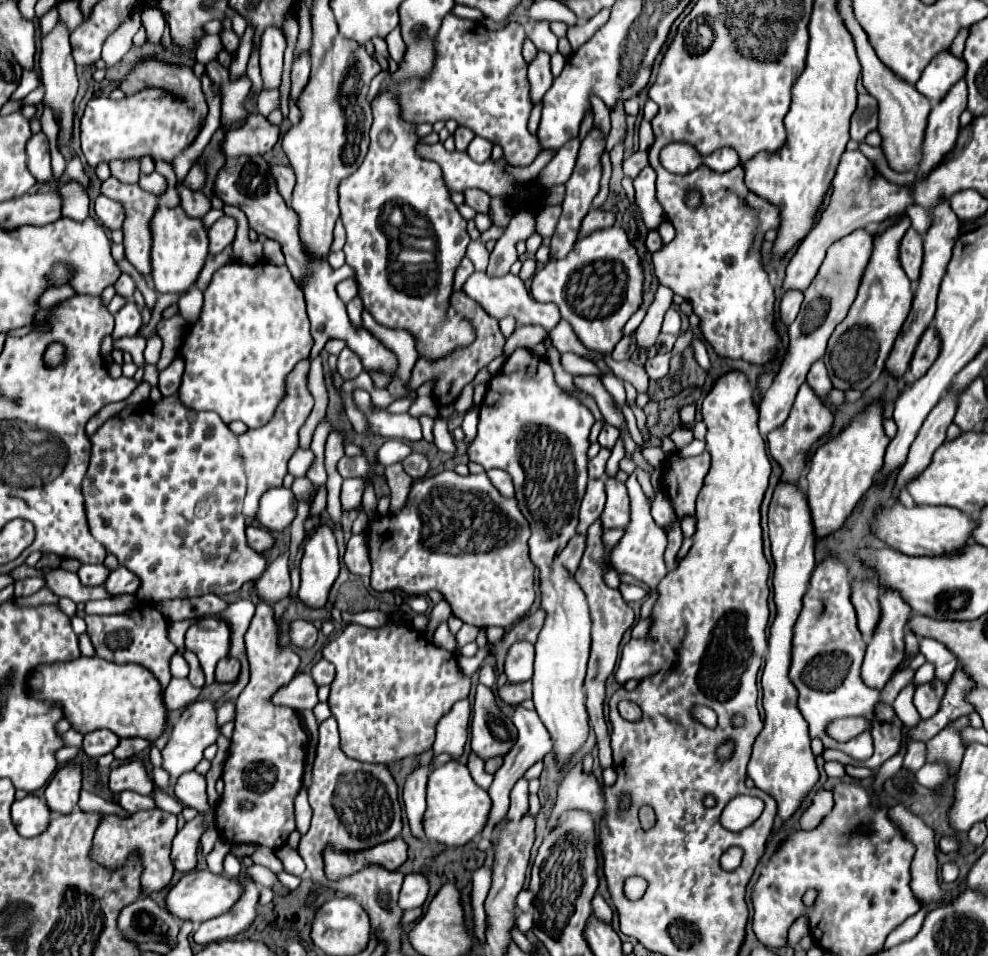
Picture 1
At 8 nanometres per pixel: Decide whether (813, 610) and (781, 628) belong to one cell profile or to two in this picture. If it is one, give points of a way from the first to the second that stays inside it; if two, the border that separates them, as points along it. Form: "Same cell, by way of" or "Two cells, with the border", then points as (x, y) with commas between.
Two cells, with the border (798, 706), (798, 690), (795, 690), (794, 684), (789, 678), (792, 637), (795, 622), (798, 620), (803, 607), (803, 598), (816, 565)

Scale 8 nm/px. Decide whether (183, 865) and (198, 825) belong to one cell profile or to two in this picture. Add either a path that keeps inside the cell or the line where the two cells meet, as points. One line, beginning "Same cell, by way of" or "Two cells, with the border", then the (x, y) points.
Same cell, by way of (186, 845)

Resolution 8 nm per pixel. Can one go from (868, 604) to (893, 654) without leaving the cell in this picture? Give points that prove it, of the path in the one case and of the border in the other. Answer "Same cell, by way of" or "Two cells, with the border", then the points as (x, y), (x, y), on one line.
Two cells, with the border (867, 642), (872, 640), (881, 617), (880, 588)

